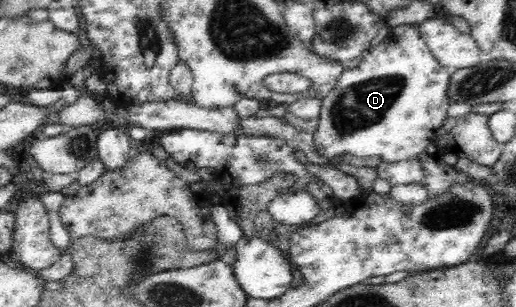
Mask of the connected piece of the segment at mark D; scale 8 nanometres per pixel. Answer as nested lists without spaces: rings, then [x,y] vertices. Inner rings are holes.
[[[403,24],[388,28],[388,35],[377,46],[362,52],[359,60],[346,66],[335,88],[322,99],[321,116],[313,133],[315,145],[328,159],[349,153],[366,157],[378,156],[385,162],[397,162],[415,156],[431,147],[435,134],[449,114],[449,82],[451,74],[433,56],[432,50],[421,36],[420,24]]]

